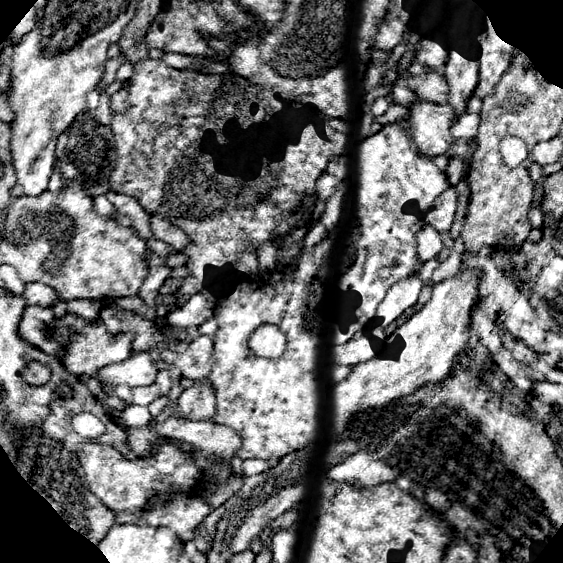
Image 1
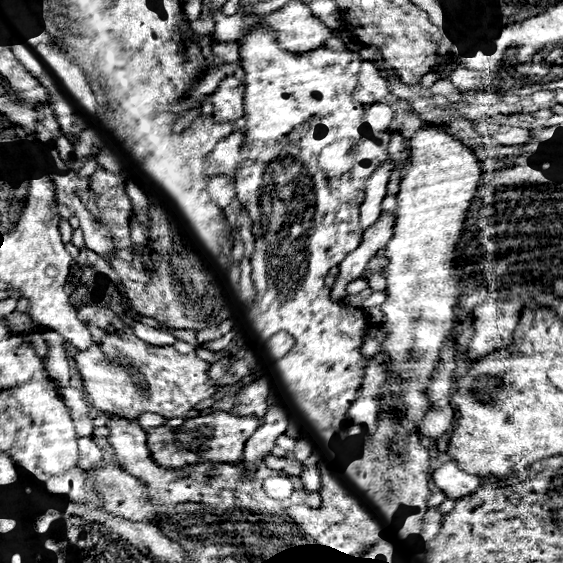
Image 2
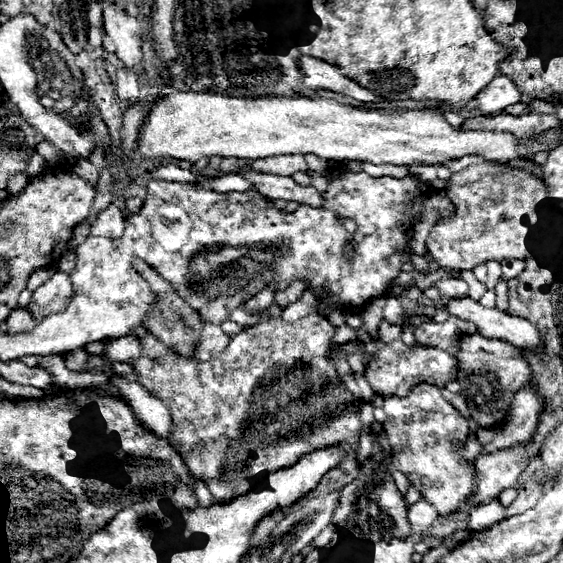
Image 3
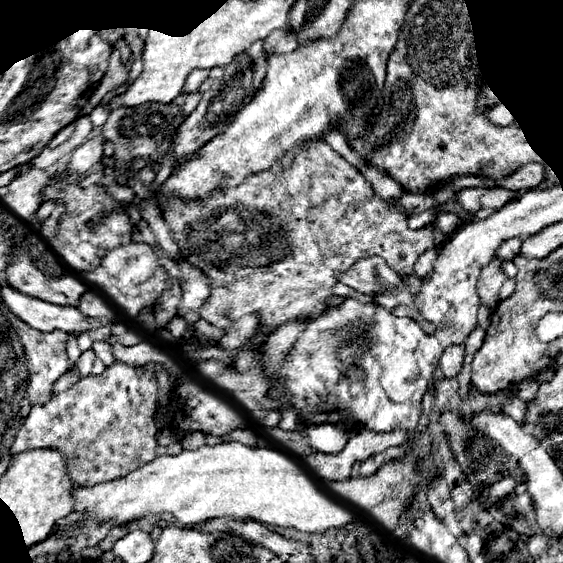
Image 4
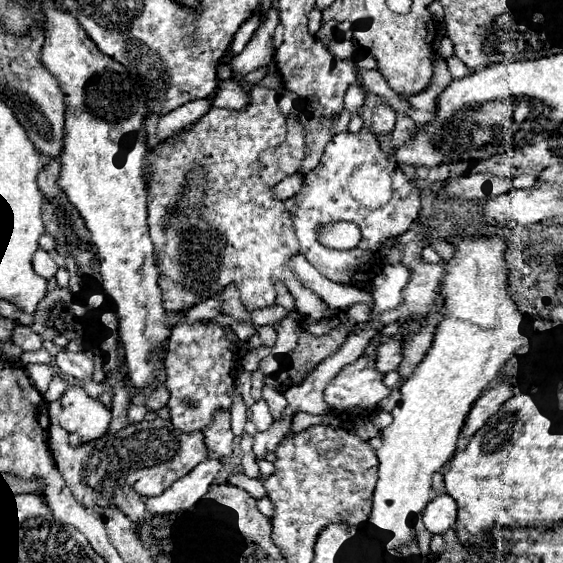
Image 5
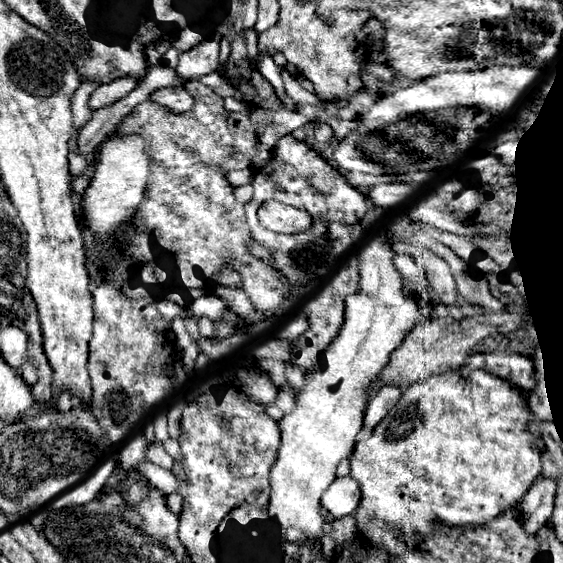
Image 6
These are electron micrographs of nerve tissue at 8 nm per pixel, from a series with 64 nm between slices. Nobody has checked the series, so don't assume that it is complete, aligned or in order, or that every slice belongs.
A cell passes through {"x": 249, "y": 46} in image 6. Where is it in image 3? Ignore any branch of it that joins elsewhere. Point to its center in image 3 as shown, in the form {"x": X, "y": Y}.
{"x": 20, "y": 319}

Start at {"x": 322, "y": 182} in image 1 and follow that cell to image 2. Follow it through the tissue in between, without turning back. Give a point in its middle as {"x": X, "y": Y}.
{"x": 224, "y": 192}

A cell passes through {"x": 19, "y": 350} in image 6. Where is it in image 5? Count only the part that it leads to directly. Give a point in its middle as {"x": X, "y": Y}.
{"x": 79, "y": 365}

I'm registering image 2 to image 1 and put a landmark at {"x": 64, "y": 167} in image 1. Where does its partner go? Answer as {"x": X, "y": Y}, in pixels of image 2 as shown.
{"x": 88, "y": 307}

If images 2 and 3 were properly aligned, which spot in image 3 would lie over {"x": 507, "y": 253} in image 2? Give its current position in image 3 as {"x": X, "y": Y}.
{"x": 253, "y": 61}

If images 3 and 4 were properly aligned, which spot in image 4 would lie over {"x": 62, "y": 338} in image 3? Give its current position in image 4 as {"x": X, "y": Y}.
{"x": 469, "y": 241}

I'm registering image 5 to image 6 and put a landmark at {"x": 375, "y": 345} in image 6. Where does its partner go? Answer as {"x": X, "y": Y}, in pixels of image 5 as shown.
{"x": 471, "y": 363}

